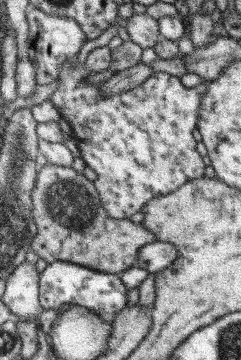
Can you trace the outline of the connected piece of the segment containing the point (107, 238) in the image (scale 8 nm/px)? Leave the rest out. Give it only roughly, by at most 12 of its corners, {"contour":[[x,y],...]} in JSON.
{"contour":[[47,163],[36,173],[30,249],[120,274],[156,240],[114,219],[94,184]]}

